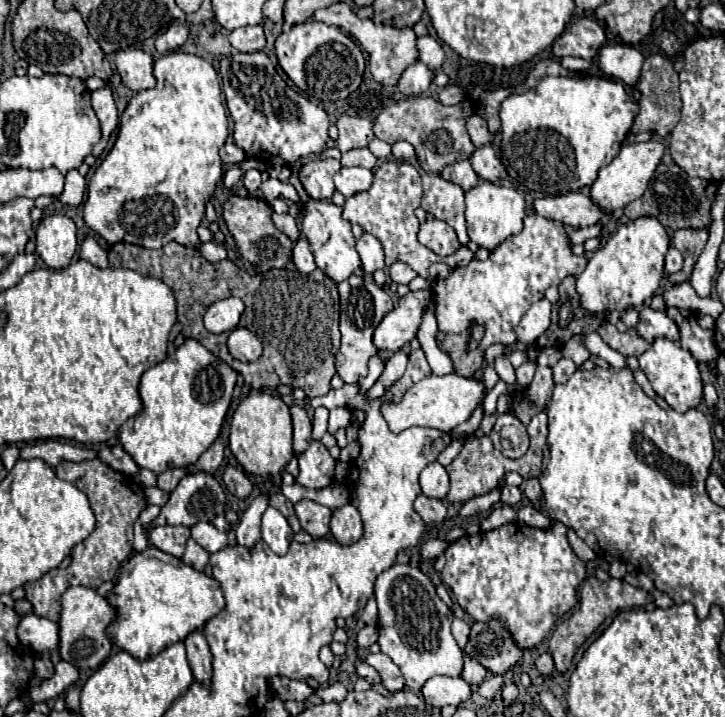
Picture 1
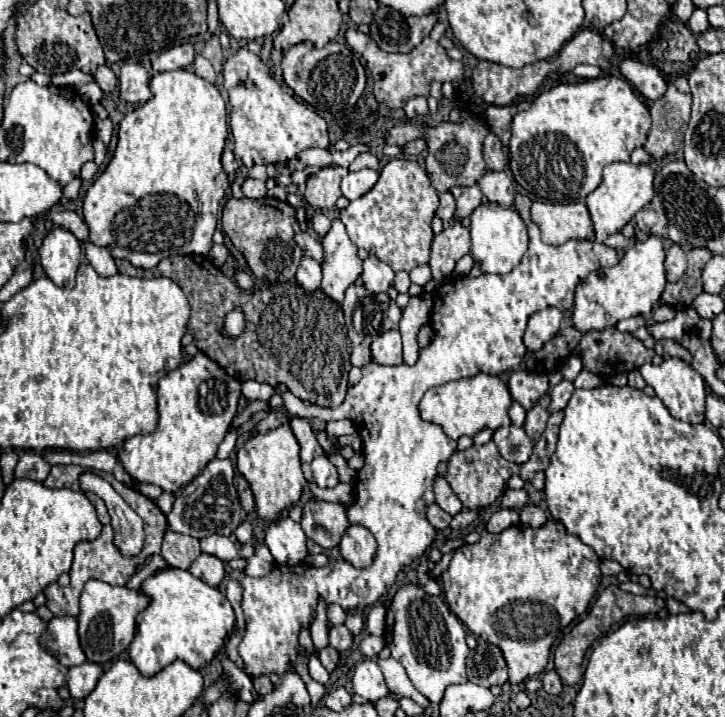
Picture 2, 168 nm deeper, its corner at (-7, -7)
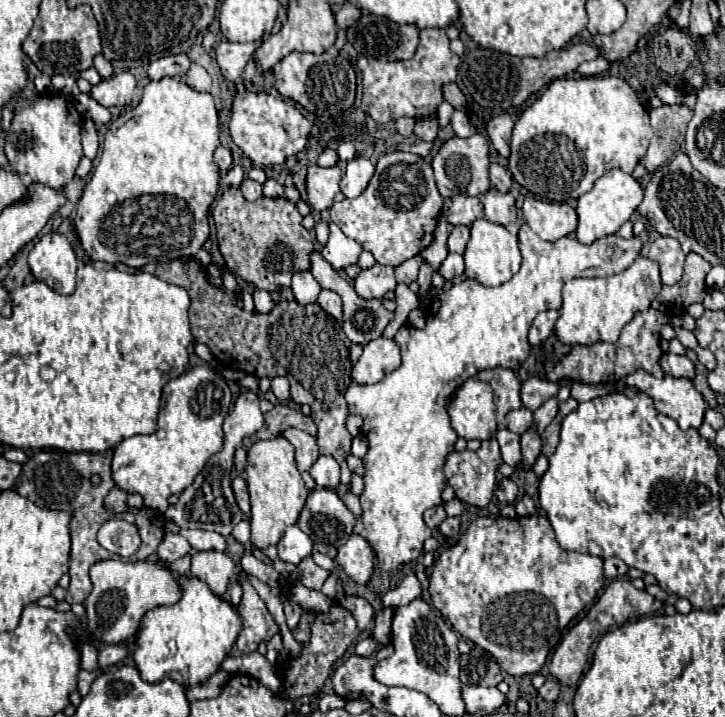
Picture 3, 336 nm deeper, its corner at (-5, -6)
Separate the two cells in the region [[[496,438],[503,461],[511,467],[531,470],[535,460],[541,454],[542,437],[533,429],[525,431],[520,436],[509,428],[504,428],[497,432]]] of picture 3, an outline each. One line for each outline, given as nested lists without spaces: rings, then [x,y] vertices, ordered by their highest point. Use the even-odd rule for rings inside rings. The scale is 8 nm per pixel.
[[[509,428],[500,429],[497,432],[502,459],[511,467],[518,468],[522,464],[522,453],[520,447],[520,435],[513,433]]]
[[[529,429],[520,436],[523,470],[531,470],[535,460],[541,454],[542,437],[536,431]]]

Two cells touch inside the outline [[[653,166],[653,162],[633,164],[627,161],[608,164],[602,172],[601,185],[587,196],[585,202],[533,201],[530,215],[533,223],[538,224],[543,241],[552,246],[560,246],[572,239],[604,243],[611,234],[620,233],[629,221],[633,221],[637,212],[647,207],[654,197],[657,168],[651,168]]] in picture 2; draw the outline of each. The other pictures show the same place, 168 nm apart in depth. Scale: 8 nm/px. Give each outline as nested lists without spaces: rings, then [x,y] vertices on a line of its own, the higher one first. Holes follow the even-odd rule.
[[[627,161],[608,164],[603,170],[601,185],[593,190],[585,201],[593,222],[594,241],[604,243],[611,234],[620,233],[629,221],[633,221],[637,212],[651,202],[654,197],[654,179],[657,171],[657,168],[651,168],[653,166],[653,162],[633,164]]]
[[[542,200],[532,202],[530,215],[533,223],[538,224],[541,236],[545,243],[560,246],[568,240],[594,240],[595,231],[593,222],[585,202],[552,203]]]

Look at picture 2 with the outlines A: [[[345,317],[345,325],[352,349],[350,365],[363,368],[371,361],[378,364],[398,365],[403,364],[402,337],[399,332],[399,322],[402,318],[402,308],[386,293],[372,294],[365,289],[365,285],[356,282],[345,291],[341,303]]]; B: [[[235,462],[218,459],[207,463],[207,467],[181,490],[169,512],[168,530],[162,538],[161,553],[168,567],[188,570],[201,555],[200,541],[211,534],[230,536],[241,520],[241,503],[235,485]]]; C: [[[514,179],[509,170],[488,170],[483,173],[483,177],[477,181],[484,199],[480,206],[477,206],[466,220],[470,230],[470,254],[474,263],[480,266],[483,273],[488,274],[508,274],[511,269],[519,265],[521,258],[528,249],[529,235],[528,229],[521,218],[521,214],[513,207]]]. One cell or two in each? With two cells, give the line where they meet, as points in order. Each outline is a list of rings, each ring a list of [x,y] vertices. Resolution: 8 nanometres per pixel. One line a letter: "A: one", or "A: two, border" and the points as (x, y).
A: two, border (397, 329), (392, 328), (383, 332), (370, 344), (372, 360)
B: two, border (168, 530), (171, 529), (179, 533), (193, 535), (199, 541)
C: two, border (483, 202), (494, 200), (506, 207), (512, 207)

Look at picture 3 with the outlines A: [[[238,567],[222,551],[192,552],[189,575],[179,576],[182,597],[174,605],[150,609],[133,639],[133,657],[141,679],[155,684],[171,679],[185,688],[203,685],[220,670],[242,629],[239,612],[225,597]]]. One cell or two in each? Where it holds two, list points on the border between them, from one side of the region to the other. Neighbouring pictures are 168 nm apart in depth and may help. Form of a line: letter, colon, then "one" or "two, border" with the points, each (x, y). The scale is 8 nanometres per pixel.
A: two, border (189, 575), (201, 580), (213, 593), (224, 597)

